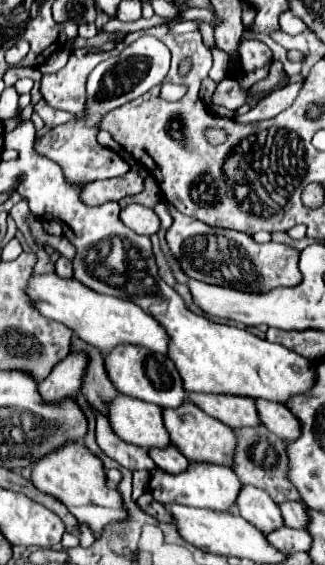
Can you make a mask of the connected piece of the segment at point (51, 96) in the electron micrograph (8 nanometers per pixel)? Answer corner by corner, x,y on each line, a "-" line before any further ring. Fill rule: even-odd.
74,49
66,67
42,77
42,97
54,109
70,111
83,119
86,116
86,77
96,67
96,61
104,61
110,55
110,51
86,53
84,49

